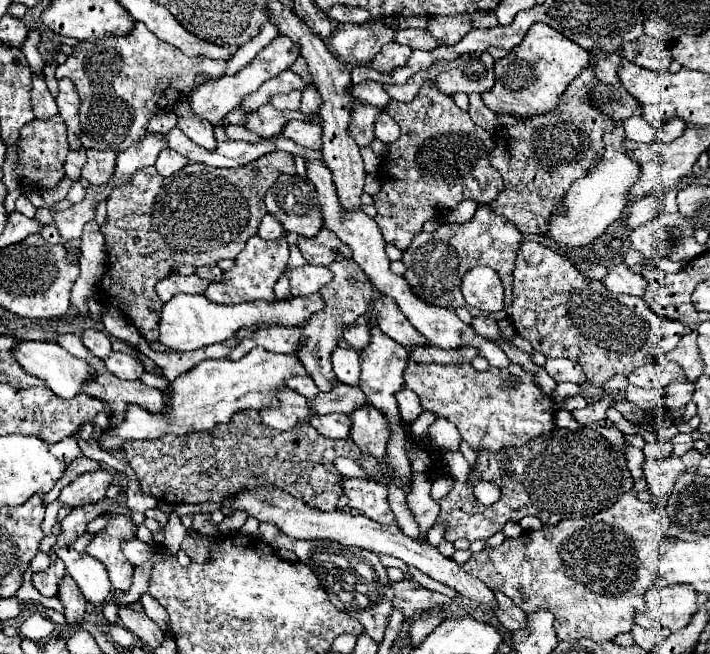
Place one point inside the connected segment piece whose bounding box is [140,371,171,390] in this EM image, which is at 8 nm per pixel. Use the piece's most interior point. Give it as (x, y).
(162, 383)

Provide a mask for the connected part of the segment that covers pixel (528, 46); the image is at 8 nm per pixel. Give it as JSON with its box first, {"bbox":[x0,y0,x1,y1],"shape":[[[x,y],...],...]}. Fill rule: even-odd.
{"bbox":[483,22,591,118],"shape":[[[535,22],[521,44],[517,44],[505,58],[495,62],[495,86],[483,94],[483,102],[489,110],[511,114],[519,118],[531,118],[551,112],[559,106],[559,96],[591,64],[591,52],[551,28],[549,24]]]}

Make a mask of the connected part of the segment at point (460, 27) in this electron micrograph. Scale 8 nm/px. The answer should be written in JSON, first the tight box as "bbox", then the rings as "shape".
{"bbox":[427,14,473,46],"shape":[[[455,14],[455,16],[431,16],[427,30],[443,40],[443,44],[451,46],[455,42],[459,42],[467,32],[471,32],[473,26],[473,18],[471,14]]]}

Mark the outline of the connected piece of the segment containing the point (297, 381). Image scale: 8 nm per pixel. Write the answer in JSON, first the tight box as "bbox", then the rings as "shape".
{"bbox":[287,376,319,400],"shape":[[[293,376],[293,378],[287,382],[287,388],[299,392],[301,396],[305,396],[305,398],[309,398],[309,400],[311,400],[313,396],[317,396],[317,392],[319,392],[319,388],[317,388],[315,382],[311,380],[311,376]]]}

